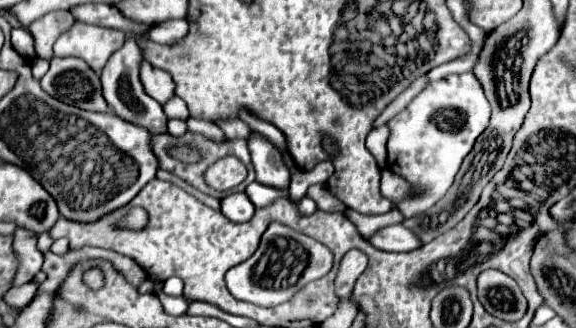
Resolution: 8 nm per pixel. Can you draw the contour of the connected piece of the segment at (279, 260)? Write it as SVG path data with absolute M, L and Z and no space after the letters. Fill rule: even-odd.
M273 223L263 233L255 255L227 271L227 287L235 299L257 305L277 305L291 299L293 293L313 281L315 275L327 275L327 261L333 261L333 253L323 243L287 229L281 223Z

